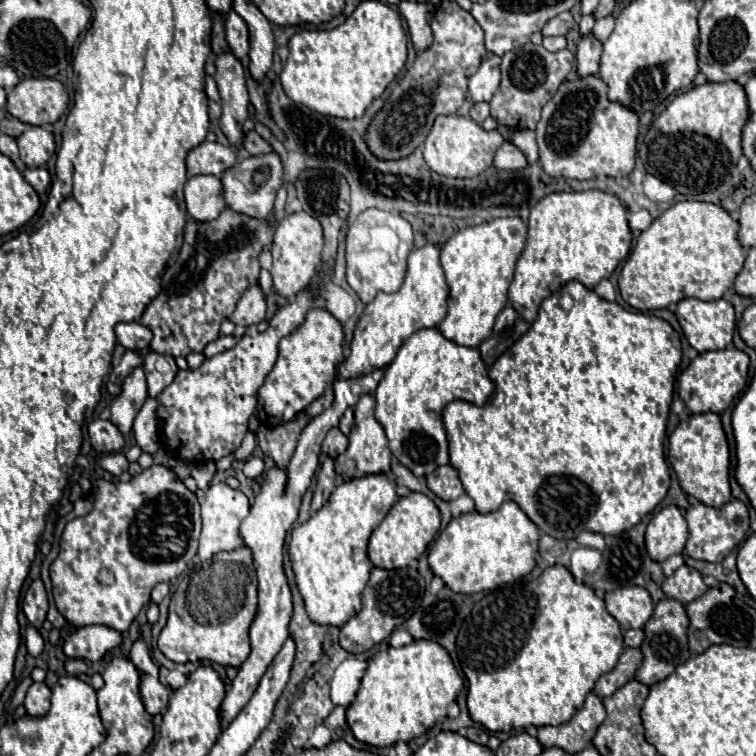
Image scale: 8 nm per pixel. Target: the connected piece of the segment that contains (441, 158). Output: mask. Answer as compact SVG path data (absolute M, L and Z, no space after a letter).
M438 116L428 138L424 144L424 160L430 170L438 172L440 176L450 178L474 178L480 172L484 172L488 166L492 166L494 154L498 146L502 146L506 140L498 130L486 132L482 130L474 120L466 116Z

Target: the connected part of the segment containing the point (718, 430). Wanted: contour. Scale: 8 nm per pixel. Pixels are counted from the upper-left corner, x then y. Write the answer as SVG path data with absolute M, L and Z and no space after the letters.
M712 412L692 414L684 422L680 422L670 436L668 460L680 480L682 490L688 496L712 508L720 508L730 500L730 482L728 482L730 448L728 448L718 414L712 414Z

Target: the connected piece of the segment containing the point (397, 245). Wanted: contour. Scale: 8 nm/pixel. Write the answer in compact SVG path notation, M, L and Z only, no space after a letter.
M378 208L364 210L346 234L346 280L364 304L374 300L378 292L396 292L406 274L408 254L414 250L412 228L400 214Z

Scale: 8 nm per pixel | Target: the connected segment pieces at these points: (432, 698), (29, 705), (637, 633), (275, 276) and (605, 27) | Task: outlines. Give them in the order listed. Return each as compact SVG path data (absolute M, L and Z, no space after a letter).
M414 640L402 648L388 646L368 660L360 690L346 710L346 722L358 742L376 748L410 742L446 718L448 706L456 700L462 686L456 666L440 644Z
M34 682L26 692L24 708L26 708L26 714L30 714L30 716L36 716L36 718L44 716L50 708L50 688Z
M626 630L624 632L624 644L628 648L638 648L644 640L644 632L642 630Z
M296 212L286 216L276 232L274 232L274 242L272 242L272 282L274 290L284 296L284 298L294 298L298 296L300 290L306 290L316 276L316 270L320 268L320 254L322 254L322 226L318 224L316 218L312 218L306 212Z
M608 16L608 18L602 18L602 20L598 20L598 22L594 24L592 34L594 34L594 38L598 38L598 40L604 44L604 42L608 40L608 36L610 36L612 28L614 28L614 18L612 18L612 16Z

